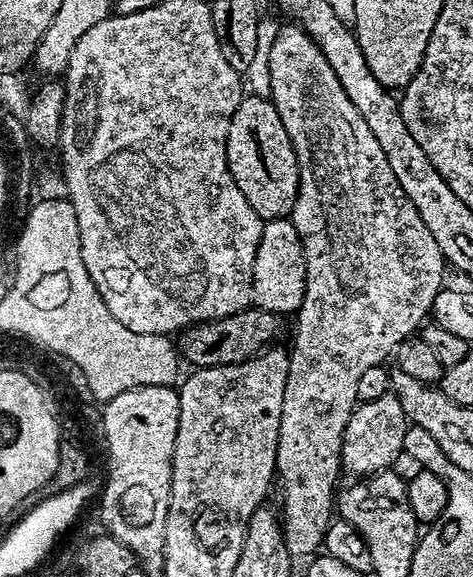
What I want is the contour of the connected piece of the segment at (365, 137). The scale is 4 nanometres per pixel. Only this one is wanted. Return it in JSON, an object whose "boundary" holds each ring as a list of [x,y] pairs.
{"boundary":[[[286,24],[286,27],[284,27],[283,30],[275,36],[274,43],[272,43],[270,46],[270,55],[268,55],[266,58],[266,66],[268,69],[270,69],[270,91],[268,91],[268,97],[270,101],[274,103],[274,107],[278,113],[278,118],[282,122],[282,127],[285,128],[286,135],[290,138],[290,143],[294,149],[294,159],[298,161],[298,194],[294,198],[294,204],[290,208],[288,217],[290,219],[290,223],[294,225],[294,228],[298,233],[299,241],[302,242],[302,260],[306,266],[306,291],[304,292],[302,306],[299,308],[296,315],[296,321],[298,321],[298,335],[296,335],[294,338],[294,350],[291,349],[289,351],[290,367],[288,368],[288,380],[284,384],[284,404],[280,408],[280,430],[278,432],[278,443],[276,444],[276,464],[274,465],[276,471],[276,494],[278,490],[278,498],[280,501],[282,501],[282,514],[280,510],[280,518],[284,523],[285,542],[289,549],[293,551],[295,555],[298,555],[306,554],[309,552],[309,550],[316,549],[317,546],[319,549],[320,543],[326,537],[326,528],[332,521],[332,507],[336,502],[336,487],[339,485],[338,474],[340,475],[340,465],[342,462],[342,433],[348,424],[350,413],[354,411],[354,407],[358,402],[358,397],[356,396],[356,380],[360,380],[361,374],[365,372],[367,368],[372,368],[373,366],[382,366],[383,363],[385,363],[385,358],[393,355],[394,351],[398,349],[398,345],[400,345],[401,342],[407,341],[407,339],[413,335],[410,333],[412,333],[414,329],[417,331],[419,327],[421,327],[423,323],[427,321],[432,304],[436,300],[436,296],[444,288],[444,282],[442,282],[442,273],[444,273],[445,270],[448,270],[448,263],[446,259],[443,258],[440,248],[436,244],[436,240],[432,240],[432,232],[428,232],[428,228],[424,224],[424,220],[420,220],[420,212],[416,212],[416,208],[414,205],[412,205],[412,203],[410,203],[410,201],[408,201],[406,194],[400,188],[400,184],[396,180],[396,176],[392,172],[392,168],[388,168],[388,156],[384,156],[384,150],[380,148],[380,144],[376,144],[376,136],[372,136],[372,132],[368,132],[368,124],[364,124],[364,120],[360,116],[360,112],[356,112],[356,108],[352,104],[352,100],[348,100],[348,96],[344,92],[344,88],[340,88],[340,82],[336,80],[336,72],[332,72],[332,66],[328,64],[326,57],[324,57],[320,52],[320,48],[316,45],[316,43],[313,42],[312,39],[310,39],[299,26]]]}

